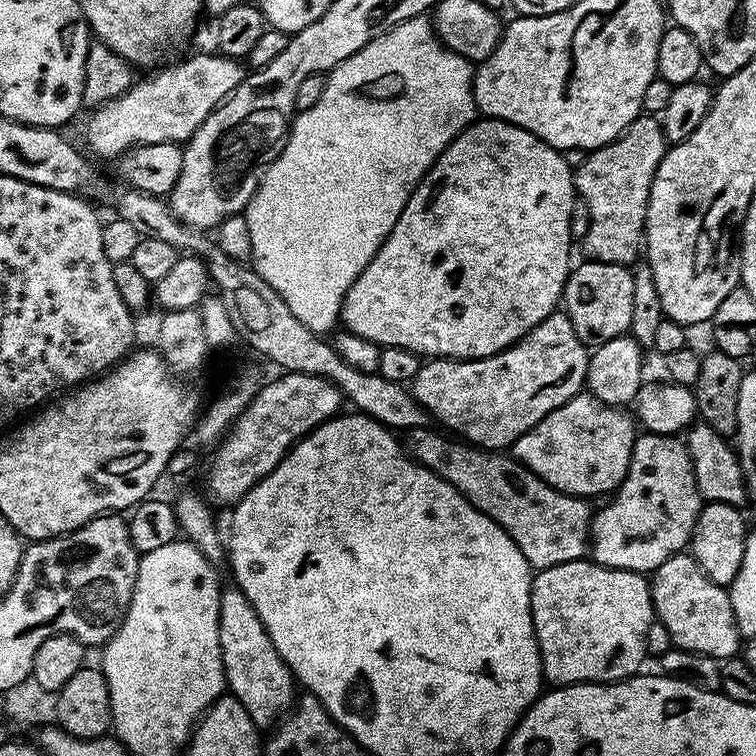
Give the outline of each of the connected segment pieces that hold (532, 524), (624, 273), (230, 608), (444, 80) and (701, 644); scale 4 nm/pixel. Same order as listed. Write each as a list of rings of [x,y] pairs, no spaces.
[[[432,426],[407,429],[402,436],[402,447],[417,464],[429,468],[434,475],[450,482],[450,486],[457,488],[479,512],[484,512],[499,528],[506,530],[514,546],[522,550],[526,562],[534,570],[549,568],[570,560],[585,559],[590,548],[590,529],[594,515],[593,505],[588,505],[591,503],[585,497],[559,492],[557,488],[552,488],[544,480],[538,479],[511,455],[501,454],[496,450],[485,450],[459,439],[449,438],[443,431]]]
[[[584,263],[588,264],[573,267],[564,283],[562,308],[580,341],[585,346],[599,346],[628,332],[634,302],[633,273],[622,264]]]
[[[235,586],[225,587],[220,593],[218,642],[224,663],[224,682],[230,695],[246,706],[246,714],[250,714],[257,729],[264,730],[268,723],[279,721],[293,707],[297,685],[291,668],[278,654],[262,618],[258,618],[258,610],[254,610],[246,594]]]
[[[415,16],[402,21],[401,24],[395,24],[393,28],[389,28],[381,36],[376,36],[366,46],[362,46],[362,50],[358,50],[327,73],[322,98],[318,98],[318,102],[314,102],[310,110],[295,113],[288,139],[284,141],[284,149],[280,151],[280,157],[264,171],[260,185],[256,187],[256,192],[246,209],[252,243],[251,267],[255,268],[256,273],[284,299],[294,318],[298,318],[309,330],[317,334],[331,333],[337,327],[335,324],[338,324],[341,319],[344,296],[348,292],[348,287],[360,277],[362,270],[366,270],[374,254],[378,254],[378,250],[394,230],[409,198],[412,197],[412,191],[424,179],[429,168],[436,163],[441,152],[473,123],[472,111],[475,113],[477,108],[478,104],[474,99],[473,65],[465,56],[460,56],[441,44],[433,21],[424,16]]]
[[[687,551],[678,552],[666,558],[650,576],[652,590],[652,610],[655,619],[670,630],[673,645],[682,652],[697,652],[703,656],[712,656],[716,660],[729,660],[742,648],[742,637],[738,630],[738,622],[734,618],[734,610],[730,606],[727,587],[715,584],[702,570],[702,566]]]

